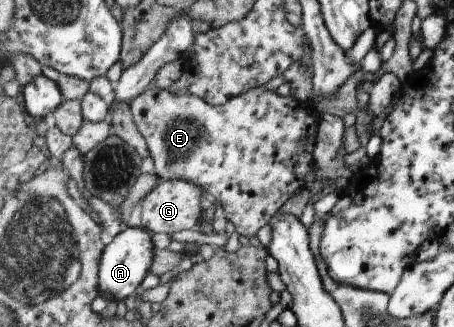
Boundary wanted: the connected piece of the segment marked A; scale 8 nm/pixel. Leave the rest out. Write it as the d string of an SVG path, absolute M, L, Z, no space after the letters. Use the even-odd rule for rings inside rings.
M143 227L124 228L121 234L108 241L100 262L99 297L118 303L133 295L141 283L149 276L155 259L155 243L152 233Z

